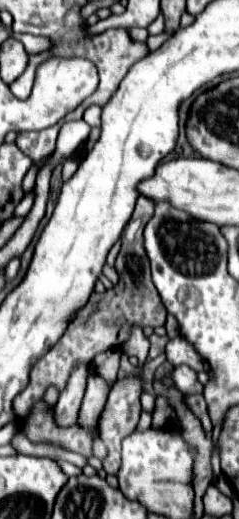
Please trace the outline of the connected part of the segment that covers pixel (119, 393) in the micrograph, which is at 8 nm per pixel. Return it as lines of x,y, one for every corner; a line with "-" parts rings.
125,377
117,381
99,417
99,437
107,447
103,469
111,475
117,475
119,471
121,439
137,427
139,413
141,413
139,395
141,395
141,381
137,377

